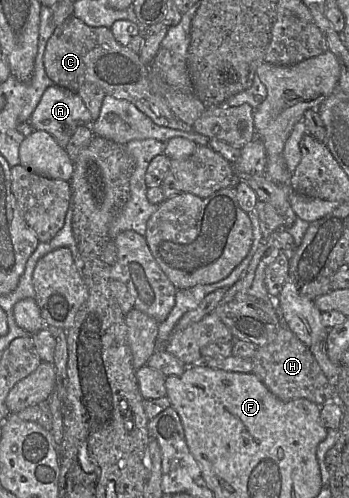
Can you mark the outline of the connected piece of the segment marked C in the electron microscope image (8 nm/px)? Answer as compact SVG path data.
M75 16L69 17L62 25L54 28L54 32L48 39L44 52L44 68L47 76L60 88L76 93L83 86L95 86L105 95L134 104L153 123L159 126L181 131L192 131L192 126L188 126L177 118L166 100L152 91L149 67L142 63L139 54L129 47L121 45L115 39L110 28L90 27Z

